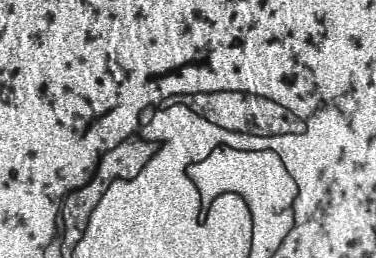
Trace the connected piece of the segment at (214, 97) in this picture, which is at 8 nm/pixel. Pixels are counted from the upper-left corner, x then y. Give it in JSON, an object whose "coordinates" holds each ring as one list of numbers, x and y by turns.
{"coordinates":[[213,92,213,94,169,96,161,102,159,108,173,106,175,102,187,104,193,112,207,118,209,122,213,122,221,128,227,128,227,130,235,130,235,132,247,132,247,134,255,134,255,136,275,136,275,134,287,134,287,132,301,134,307,130,305,122,301,118,297,118,291,110,279,106,273,100,267,100,267,98,261,98,255,94,247,94,247,92]]}

